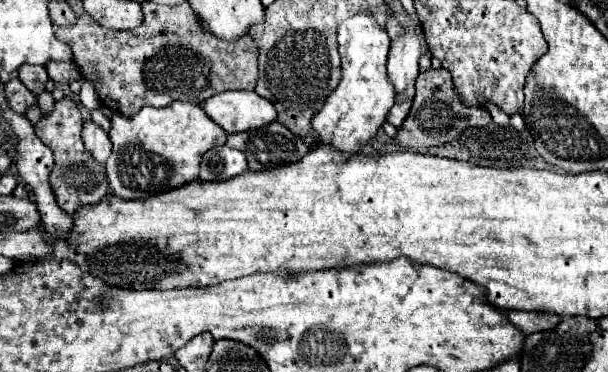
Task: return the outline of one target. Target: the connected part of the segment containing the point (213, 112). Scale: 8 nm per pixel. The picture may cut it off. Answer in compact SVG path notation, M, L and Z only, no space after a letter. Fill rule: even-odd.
M228 90L204 102L204 112L228 134L246 132L276 120L276 108L256 92Z

